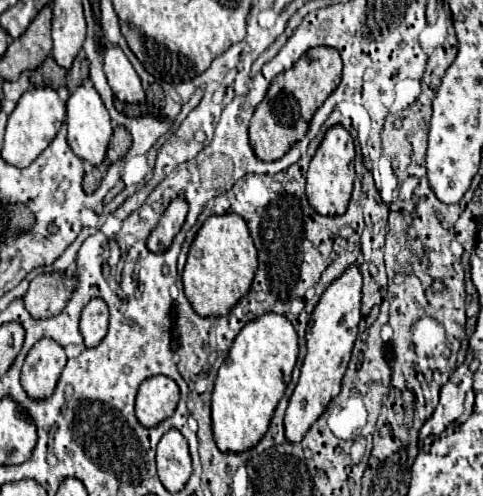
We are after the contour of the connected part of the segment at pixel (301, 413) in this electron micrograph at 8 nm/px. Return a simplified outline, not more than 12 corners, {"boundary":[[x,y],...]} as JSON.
{"boundary":[[349,265],[307,325],[307,355],[285,413],[297,443],[341,389],[361,321]]}

